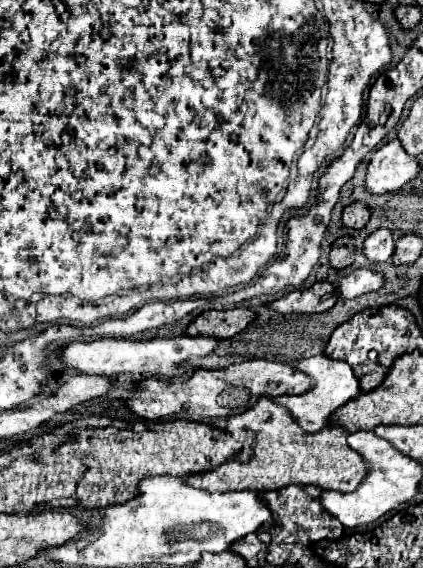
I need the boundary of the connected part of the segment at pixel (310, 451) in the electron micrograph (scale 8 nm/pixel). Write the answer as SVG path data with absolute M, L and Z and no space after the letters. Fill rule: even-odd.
M258 398L258 402L254 406L250 406L246 412L230 416L226 426L246 426L248 428L248 436L246 438L238 431L228 432L232 436L232 440L238 442L240 452L234 454L224 464L220 464L218 468L210 470L210 472L184 476L186 482L192 488L206 490L206 492L228 492L228 490L254 490L254 492L260 492L260 490L278 490L278 488L284 488L288 484L312 484L312 486L318 486L322 490L352 492L358 486L358 482L364 478L364 474L366 474L364 460L348 446L342 428L324 428L322 432L304 434L304 430L298 428L298 424L288 414L288 410L276 406L274 400L270 400L270 398ZM254 426L264 426L264 434L260 430L256 432Z

